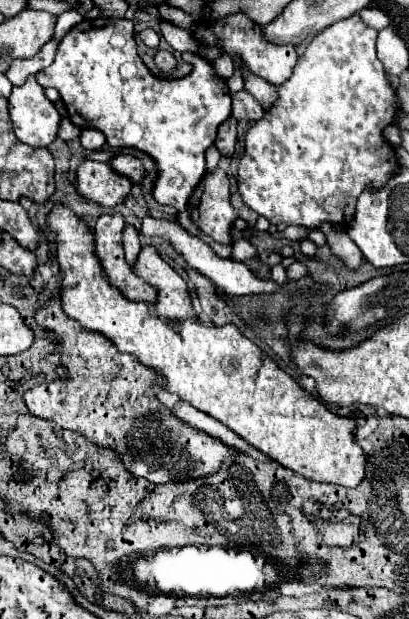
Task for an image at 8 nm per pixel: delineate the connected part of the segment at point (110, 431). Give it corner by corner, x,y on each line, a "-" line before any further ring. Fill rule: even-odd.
58,288
34,318
40,328
58,338
56,352
60,354
60,366
70,376
38,384
24,394
32,416
52,420
62,428
82,434
100,448
114,450
132,476
146,478
152,484
206,478
218,472
228,456
236,454
222,440
180,420
170,408
160,404
154,394
160,374
140,364
136,356
118,352
100,332
90,332
68,318
62,312

